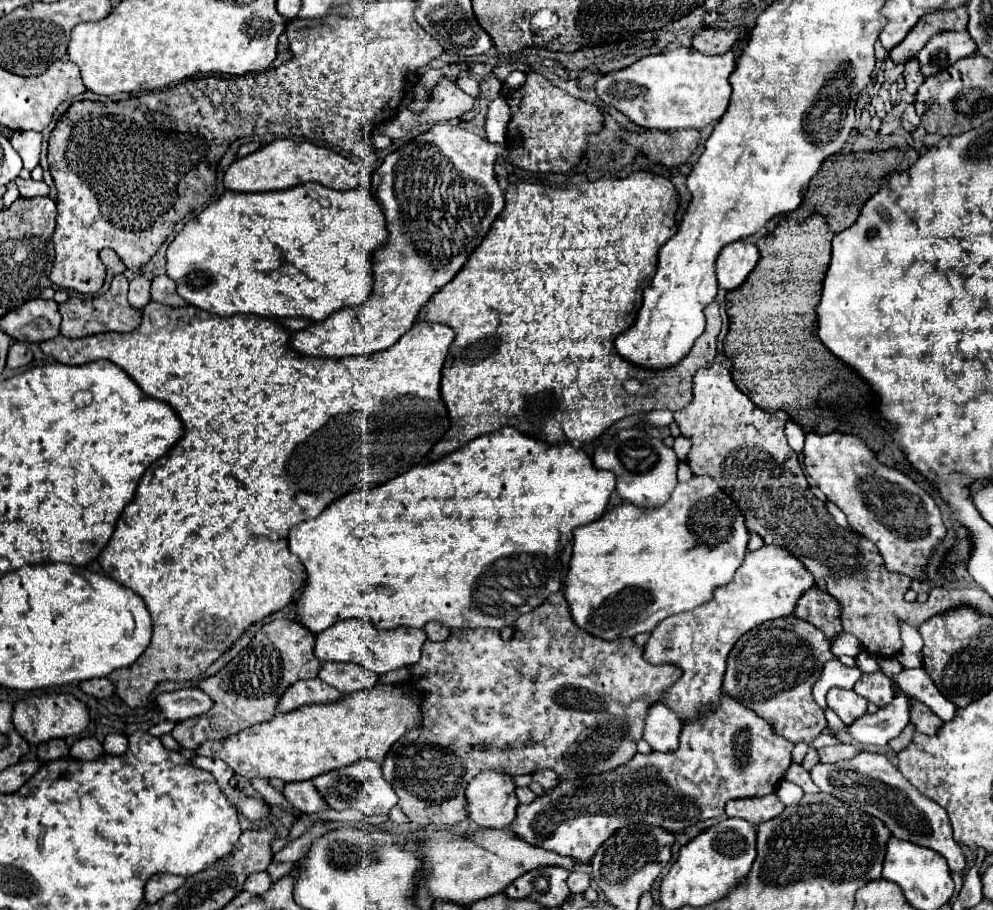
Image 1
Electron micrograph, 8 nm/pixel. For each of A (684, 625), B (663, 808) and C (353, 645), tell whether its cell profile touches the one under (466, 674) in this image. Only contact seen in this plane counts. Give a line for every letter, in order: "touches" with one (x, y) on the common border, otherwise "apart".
A: touches (662, 664)
B: touches (601, 773)
C: touches (419, 657)

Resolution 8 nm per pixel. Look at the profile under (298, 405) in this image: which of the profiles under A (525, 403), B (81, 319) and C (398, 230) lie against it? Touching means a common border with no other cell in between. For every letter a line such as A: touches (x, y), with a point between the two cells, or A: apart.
A: touches (440, 380)
B: touches (104, 332)
C: touches (345, 356)

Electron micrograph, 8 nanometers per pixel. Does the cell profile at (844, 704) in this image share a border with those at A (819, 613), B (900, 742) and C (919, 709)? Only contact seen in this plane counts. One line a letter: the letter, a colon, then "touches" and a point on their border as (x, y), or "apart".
A: apart
B: apart
C: apart

